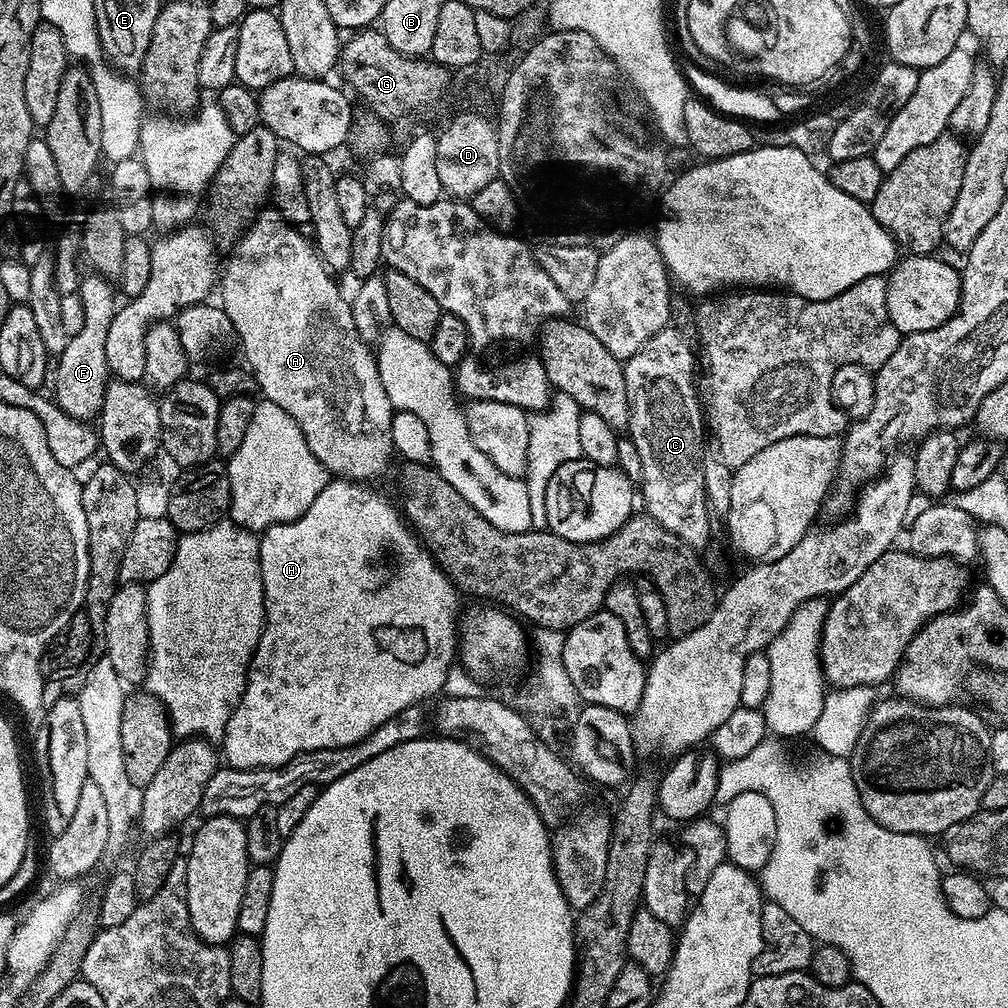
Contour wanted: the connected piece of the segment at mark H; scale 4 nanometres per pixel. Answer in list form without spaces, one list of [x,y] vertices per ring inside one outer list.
[[[343,478],[329,479],[327,486],[318,494],[318,498],[311,503],[310,508],[306,510],[296,521],[288,521],[285,524],[276,524],[269,526],[260,536],[260,565],[262,566],[262,586],[264,587],[264,632],[260,635],[260,641],[256,647],[256,653],[252,655],[252,665],[248,667],[248,681],[244,687],[244,693],[240,696],[238,706],[230,714],[230,722],[226,722],[226,730],[224,731],[224,739],[222,741],[222,756],[226,759],[227,767],[238,768],[241,770],[251,770],[253,768],[281,768],[286,762],[290,762],[294,757],[313,752],[314,750],[330,750],[331,748],[341,748],[342,746],[350,746],[362,742],[362,738],[369,736],[374,730],[378,730],[378,726],[382,726],[382,722],[386,722],[390,718],[394,718],[402,710],[406,710],[415,704],[423,705],[424,700],[428,700],[431,696],[439,697],[440,691],[444,688],[444,683],[448,680],[448,671],[452,668],[452,659],[455,661],[458,656],[458,621],[461,619],[460,612],[461,593],[458,591],[452,580],[444,573],[443,568],[436,561],[436,557],[421,541],[418,539],[417,533],[406,523],[405,517],[401,515],[396,508],[383,496],[380,492],[375,492],[372,486],[364,482],[353,482]]]

